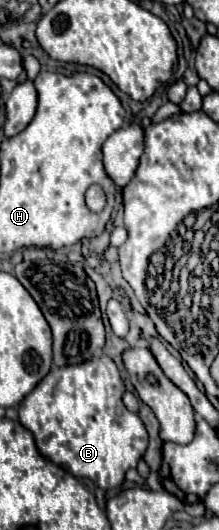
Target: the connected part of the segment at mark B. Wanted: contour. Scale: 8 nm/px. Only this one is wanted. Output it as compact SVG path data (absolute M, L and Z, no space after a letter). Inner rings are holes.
M100 356L98 360L90 360L86 364L54 368L18 404L20 424L34 434L36 446L42 452L42 456L46 456L58 466L64 466L78 478L92 480L102 490L112 490L112 488L118 488L126 480L126 472L130 468L136 468L138 460L144 456L146 446L148 446L148 432L142 420L138 418L138 414L130 412L122 404L124 390L126 388L122 384L118 368L108 356Z

